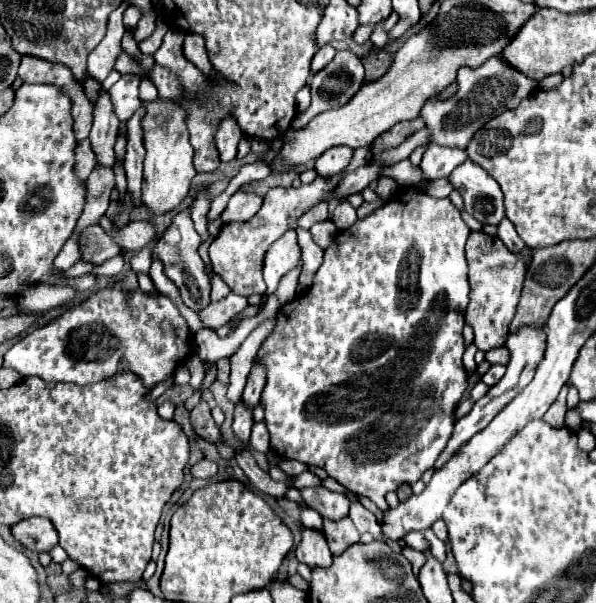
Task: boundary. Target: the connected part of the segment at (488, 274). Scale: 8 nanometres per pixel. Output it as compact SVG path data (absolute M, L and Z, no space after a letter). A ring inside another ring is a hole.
M470 232L466 242L466 260L470 268L470 304L466 308L466 324L474 330L474 344L480 350L490 350L496 346L504 346L508 326L514 318L516 304L520 300L522 282L528 266L524 264L524 256L516 256L516 252L508 252L502 240L496 240L484 232Z

